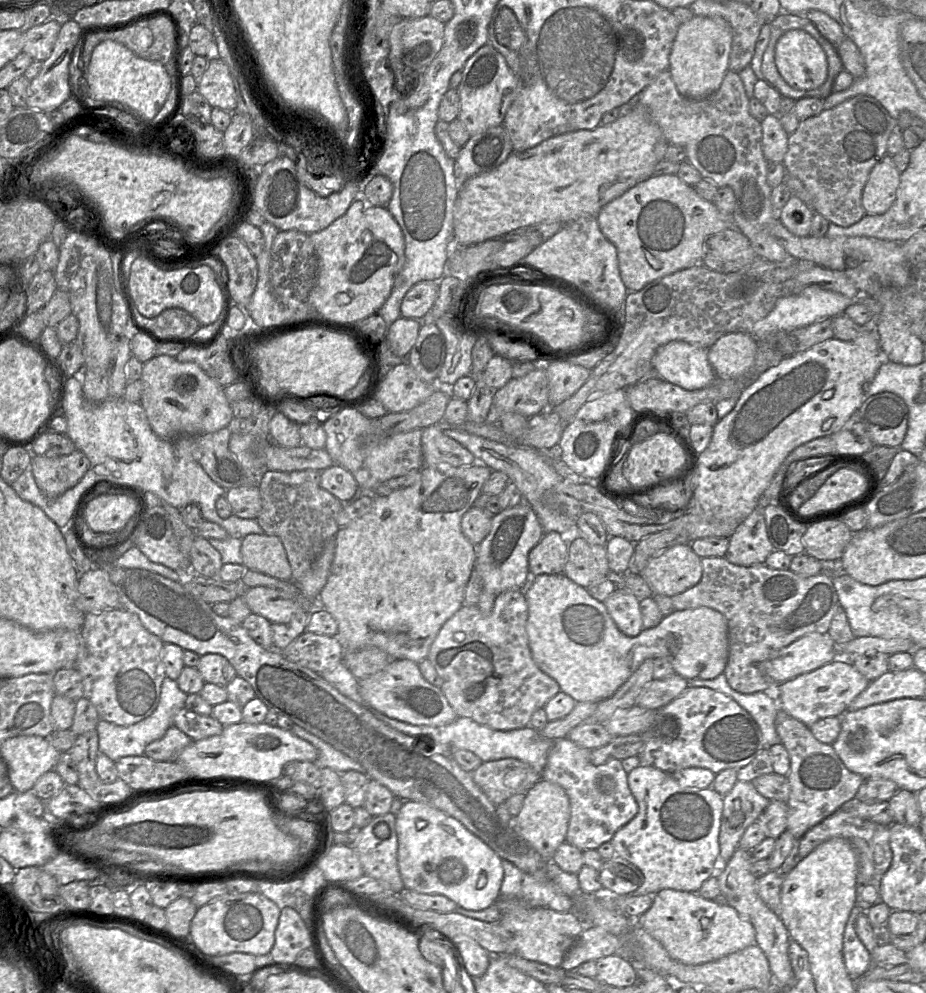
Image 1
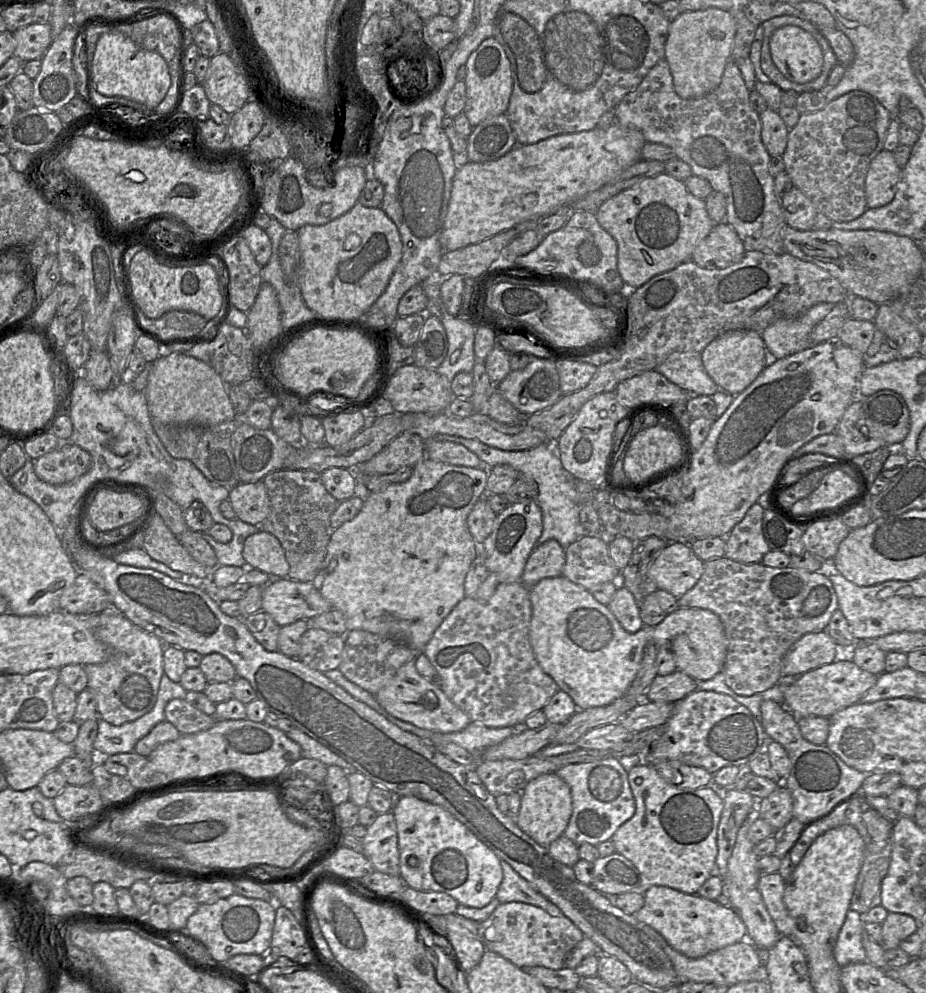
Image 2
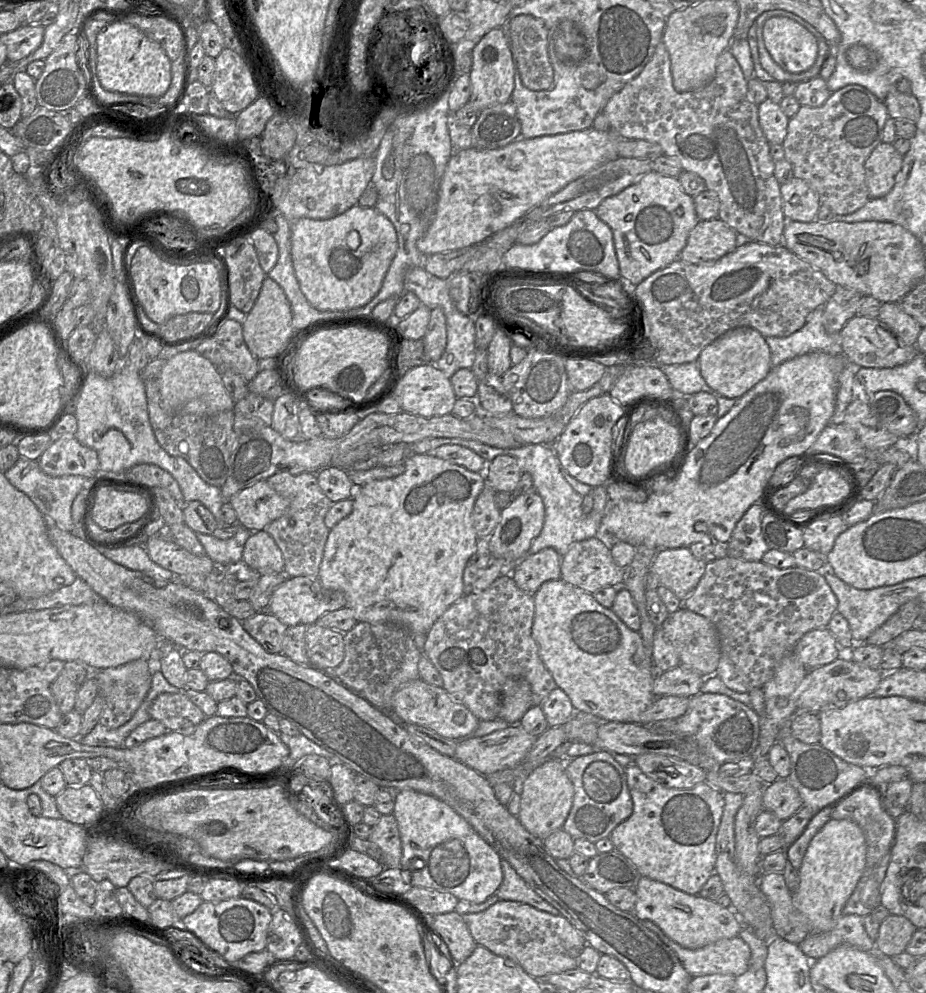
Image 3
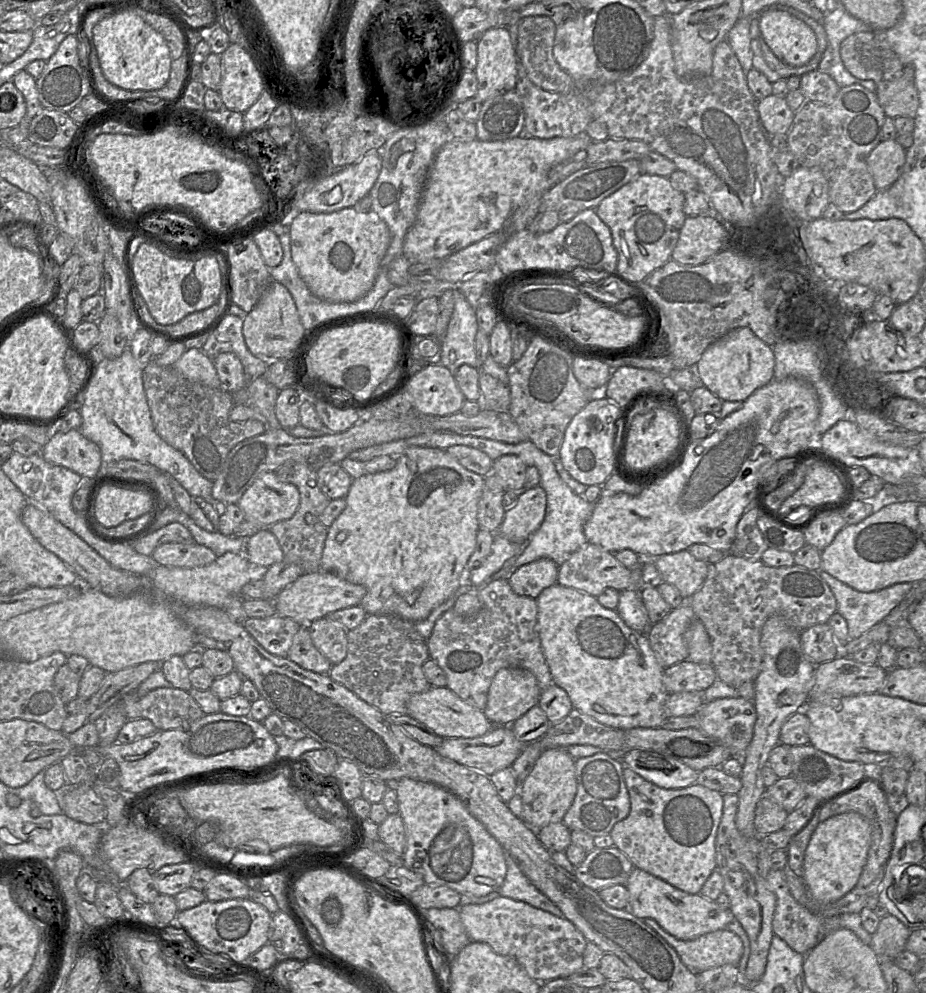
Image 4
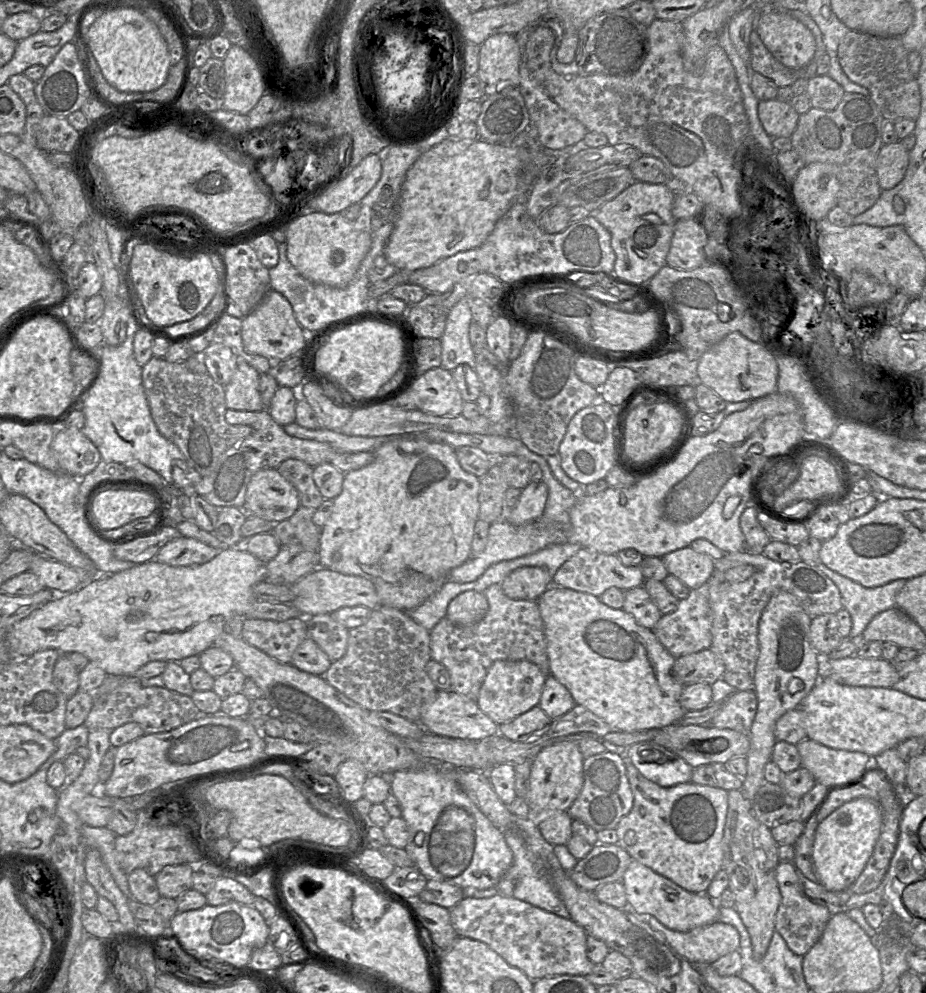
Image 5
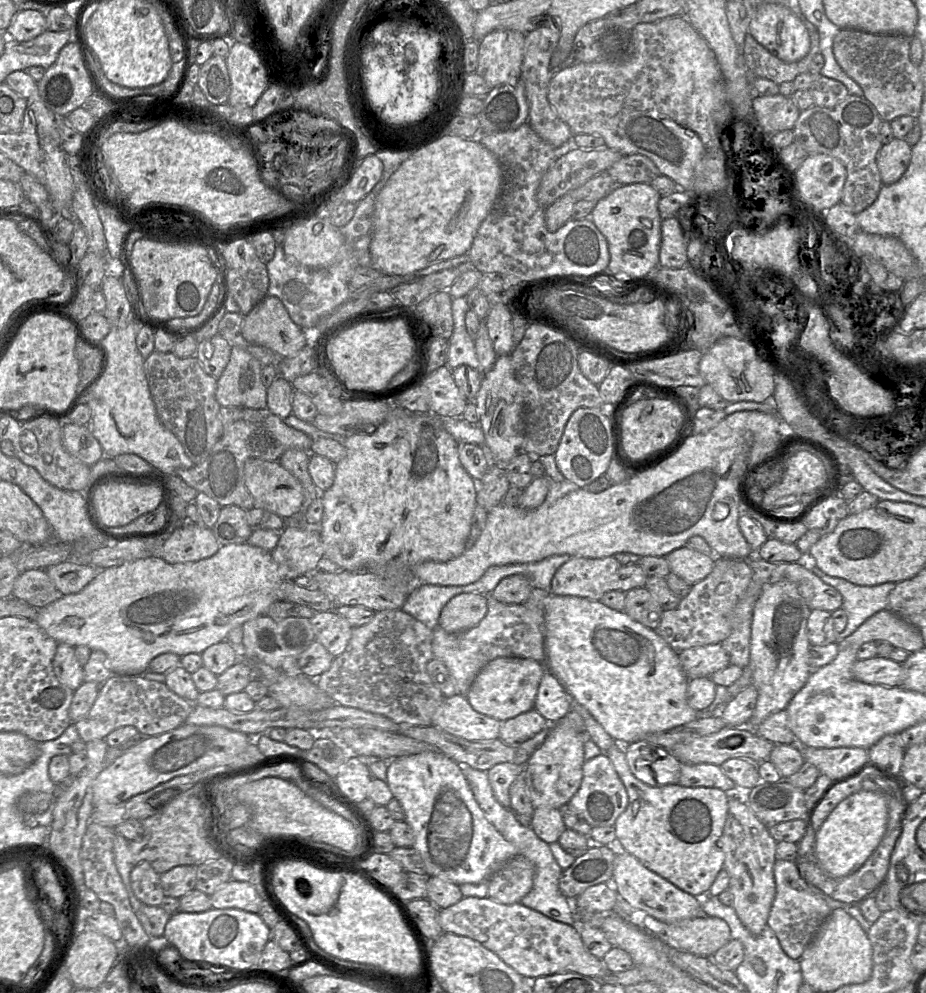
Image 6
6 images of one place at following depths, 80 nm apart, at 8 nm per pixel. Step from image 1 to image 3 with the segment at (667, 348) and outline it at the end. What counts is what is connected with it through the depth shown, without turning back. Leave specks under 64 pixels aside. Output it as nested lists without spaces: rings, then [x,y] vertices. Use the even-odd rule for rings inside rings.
[[[697,360],[685,364],[660,366],[677,395],[691,396],[698,392],[707,392],[720,396],[708,386],[701,375]]]

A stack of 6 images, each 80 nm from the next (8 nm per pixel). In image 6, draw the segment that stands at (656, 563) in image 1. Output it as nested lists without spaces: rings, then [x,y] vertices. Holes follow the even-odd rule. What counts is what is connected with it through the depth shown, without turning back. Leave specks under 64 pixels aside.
[[[683,546],[666,556],[670,571],[694,585],[706,578],[713,569],[716,556],[710,556],[698,550]]]

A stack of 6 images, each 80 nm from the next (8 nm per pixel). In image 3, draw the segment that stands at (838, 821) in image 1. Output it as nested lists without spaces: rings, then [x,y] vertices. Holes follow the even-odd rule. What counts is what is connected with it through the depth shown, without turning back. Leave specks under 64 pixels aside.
[[[864,787],[855,791],[840,803],[819,810],[809,821],[799,838],[786,847],[787,860],[796,870],[799,870],[813,837],[831,819],[851,820],[861,828],[864,834],[867,846],[865,870],[842,910],[843,915],[856,914],[864,917],[871,914],[874,908],[881,905],[882,882],[890,862],[890,849],[894,840],[896,819],[886,812],[882,805],[882,797],[874,789]]]

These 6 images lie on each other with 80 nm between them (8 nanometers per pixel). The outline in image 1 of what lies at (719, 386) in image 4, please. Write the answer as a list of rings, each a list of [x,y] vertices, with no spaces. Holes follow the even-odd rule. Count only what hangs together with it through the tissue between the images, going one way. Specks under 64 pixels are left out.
[[[730,333],[708,349],[708,360],[716,377],[733,379],[742,376],[754,364],[757,340],[749,333]]]

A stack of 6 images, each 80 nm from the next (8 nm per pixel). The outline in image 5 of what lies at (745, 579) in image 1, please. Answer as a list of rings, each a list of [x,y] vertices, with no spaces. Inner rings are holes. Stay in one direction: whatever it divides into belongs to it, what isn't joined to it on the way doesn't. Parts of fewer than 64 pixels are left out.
[[[742,550],[739,552],[734,552],[734,553],[725,553],[722,558],[719,560],[715,561],[715,568],[716,570],[723,570],[726,571],[730,568],[739,566],[739,565],[751,565],[756,568],[756,572],[746,581],[744,582],[739,582],[739,583],[730,583],[730,582],[723,582],[720,585],[712,585],[710,586],[710,607],[712,610],[712,645],[711,649],[715,652],[715,654],[723,661],[726,671],[728,672],[735,672],[735,673],[744,673],[747,675],[751,675],[753,677],[755,668],[756,668],[756,663],[757,659],[759,657],[759,640],[758,640],[758,625],[759,625],[759,620],[761,617],[761,614],[765,607],[767,606],[768,602],[770,601],[771,597],[775,594],[777,594],[780,591],[786,591],[794,595],[797,600],[799,601],[800,605],[804,609],[804,611],[813,619],[815,617],[824,615],[824,614],[836,614],[838,611],[843,609],[843,604],[842,604],[842,597],[839,592],[839,589],[837,586],[820,570],[818,569],[817,566],[815,565],[808,565],[807,563],[803,561],[799,562],[777,562],[774,560],[771,560],[764,556],[763,554],[759,555],[753,555],[747,552],[746,550]]]

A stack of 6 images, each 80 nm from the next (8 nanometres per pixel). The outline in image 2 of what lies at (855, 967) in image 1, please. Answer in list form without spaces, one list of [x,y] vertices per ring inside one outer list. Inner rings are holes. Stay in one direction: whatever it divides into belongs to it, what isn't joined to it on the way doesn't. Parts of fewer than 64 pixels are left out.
[[[849,909],[833,949],[834,957],[840,967],[867,961],[862,944],[863,929],[864,916]]]

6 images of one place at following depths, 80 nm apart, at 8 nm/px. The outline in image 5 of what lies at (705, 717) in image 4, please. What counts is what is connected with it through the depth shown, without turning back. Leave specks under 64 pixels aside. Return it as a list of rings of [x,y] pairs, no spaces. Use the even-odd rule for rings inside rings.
[[[754,690],[737,691],[726,699],[722,709],[711,720],[710,724],[715,728],[731,729],[749,735],[757,712],[757,696]]]

